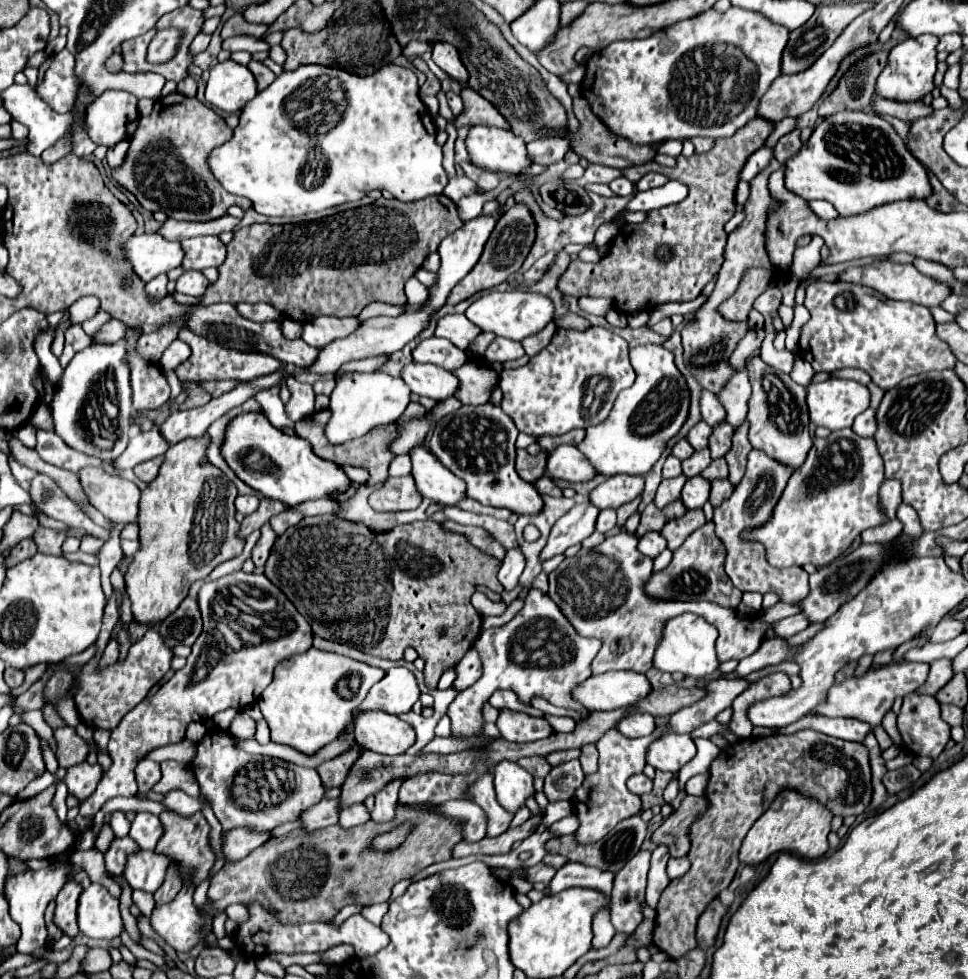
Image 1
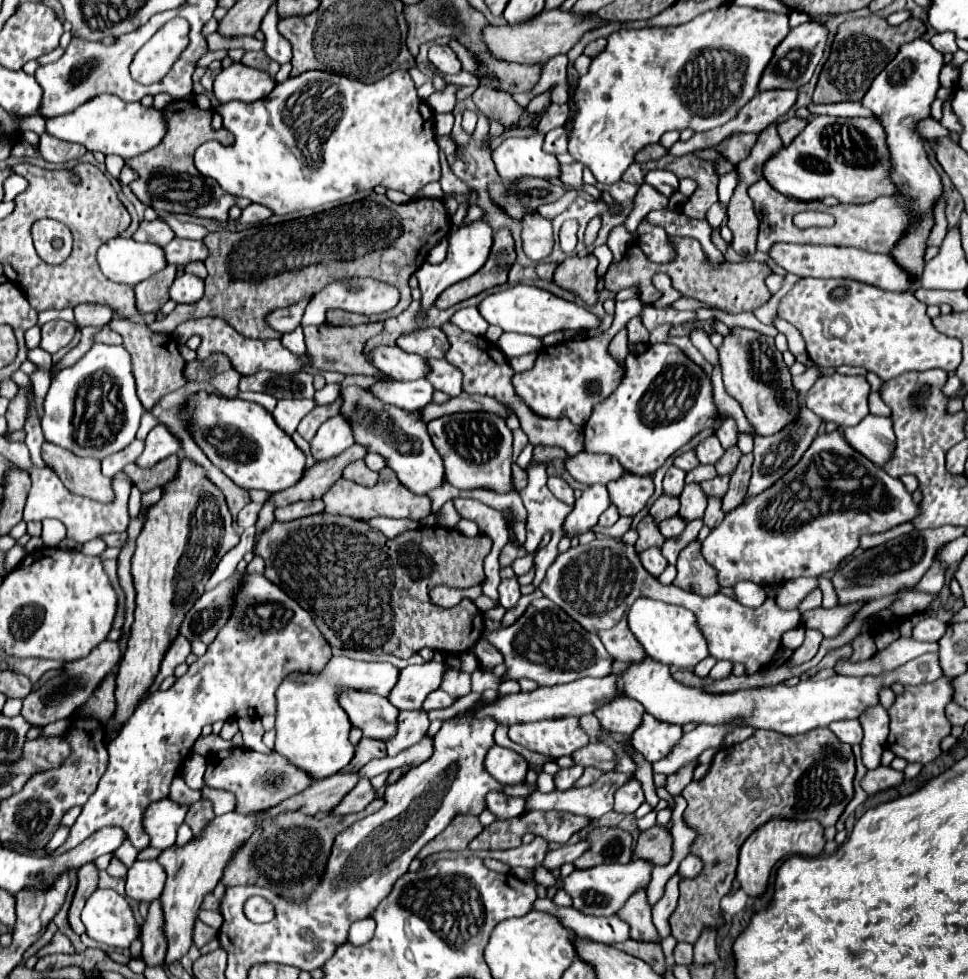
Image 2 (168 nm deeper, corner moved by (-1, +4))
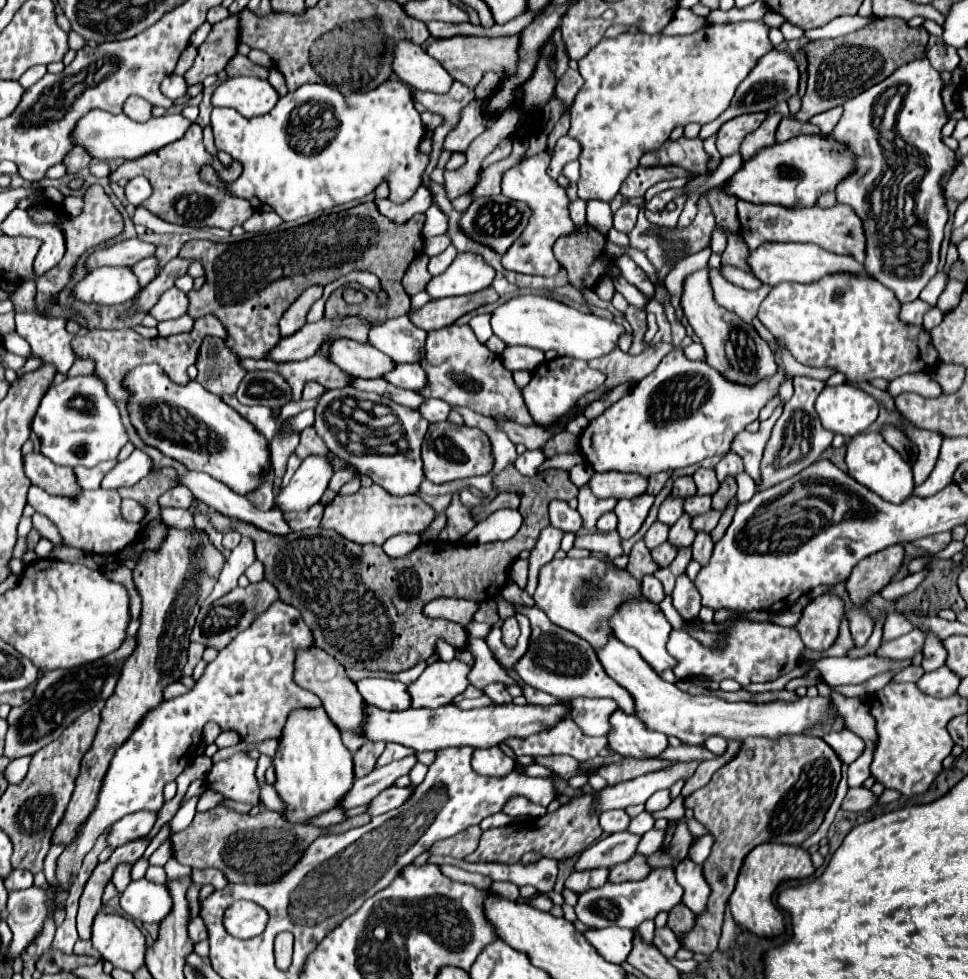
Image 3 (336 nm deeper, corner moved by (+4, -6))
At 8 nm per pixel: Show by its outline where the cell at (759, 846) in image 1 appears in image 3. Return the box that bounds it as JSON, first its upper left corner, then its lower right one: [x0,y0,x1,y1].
[730,843,814,937]

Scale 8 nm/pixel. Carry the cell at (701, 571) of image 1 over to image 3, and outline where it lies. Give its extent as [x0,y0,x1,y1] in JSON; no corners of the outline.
[672,575,702,621]

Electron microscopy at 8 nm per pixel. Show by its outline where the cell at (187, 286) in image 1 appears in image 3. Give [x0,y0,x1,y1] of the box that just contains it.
[148,287,188,323]

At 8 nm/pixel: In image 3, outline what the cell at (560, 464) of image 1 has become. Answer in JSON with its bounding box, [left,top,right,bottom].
[588,473,648,499]

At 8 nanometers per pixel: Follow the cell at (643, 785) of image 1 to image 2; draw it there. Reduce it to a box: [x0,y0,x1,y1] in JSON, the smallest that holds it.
[613,777,645,813]

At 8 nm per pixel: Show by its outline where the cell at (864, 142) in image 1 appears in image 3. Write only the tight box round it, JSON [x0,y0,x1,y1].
[724,135,854,207]

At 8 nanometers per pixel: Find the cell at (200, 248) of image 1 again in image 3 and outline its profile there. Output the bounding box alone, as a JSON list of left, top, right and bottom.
[132,257,158,287]

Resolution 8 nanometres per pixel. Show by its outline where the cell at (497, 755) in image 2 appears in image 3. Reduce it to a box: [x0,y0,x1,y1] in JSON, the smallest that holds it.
[472,747,514,775]

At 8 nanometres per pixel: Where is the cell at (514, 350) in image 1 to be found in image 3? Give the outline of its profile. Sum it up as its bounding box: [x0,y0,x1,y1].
[502,347,544,371]

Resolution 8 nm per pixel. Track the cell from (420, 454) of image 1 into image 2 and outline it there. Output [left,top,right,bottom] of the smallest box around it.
[341,387,445,495]

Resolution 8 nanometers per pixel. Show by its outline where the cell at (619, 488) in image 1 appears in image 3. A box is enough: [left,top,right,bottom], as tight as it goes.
[614,495,654,539]

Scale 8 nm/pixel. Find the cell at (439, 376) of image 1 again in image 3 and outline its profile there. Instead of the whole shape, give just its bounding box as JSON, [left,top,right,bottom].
[326,339,394,379]

